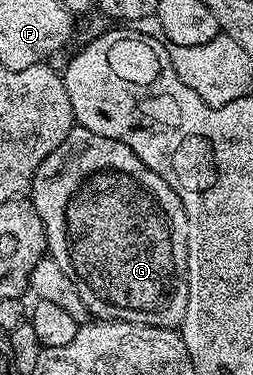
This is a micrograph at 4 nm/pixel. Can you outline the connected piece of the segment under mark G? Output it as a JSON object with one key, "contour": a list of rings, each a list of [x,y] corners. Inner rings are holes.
{"contour":[[[74,127],[67,135],[67,139],[63,139],[63,143],[59,143],[59,147],[55,147],[55,151],[51,151],[51,155],[47,155],[47,159],[43,159],[43,163],[35,171],[31,186],[31,200],[45,228],[48,256],[53,257],[55,263],[63,267],[63,271],[67,271],[67,275],[75,283],[79,299],[83,299],[83,303],[89,308],[94,318],[103,321],[130,321],[136,325],[154,325],[164,329],[180,326],[187,311],[187,291],[189,290],[187,215],[183,211],[183,203],[179,195],[175,195],[175,191],[171,191],[169,184],[159,175],[155,175],[155,171],[151,171],[151,167],[147,167],[143,159],[139,159],[139,155],[131,151],[131,147],[127,147],[127,143],[107,139],[95,131]]]}

